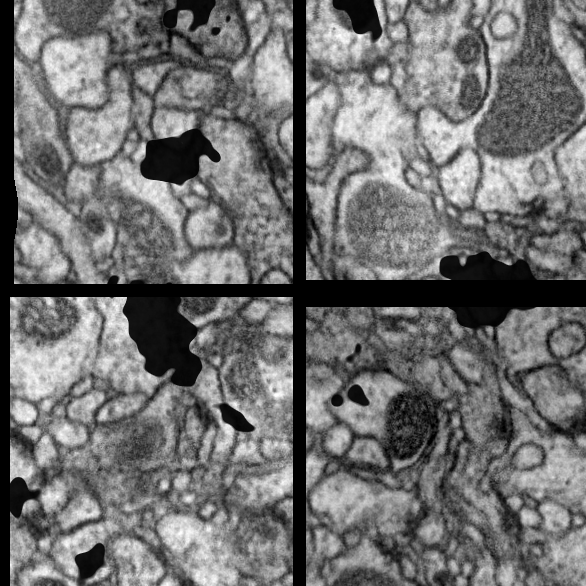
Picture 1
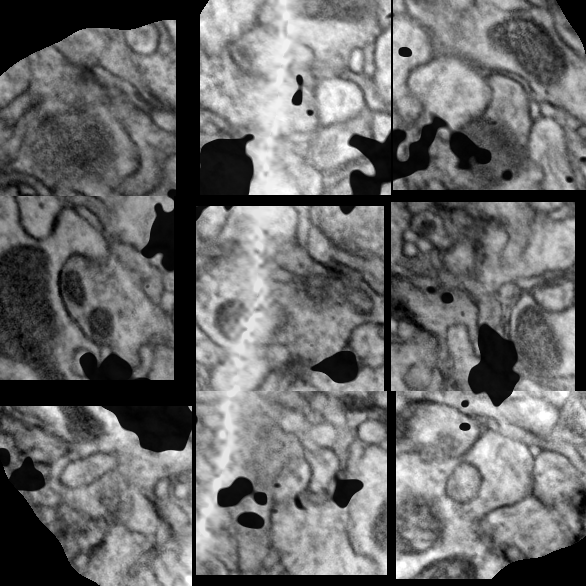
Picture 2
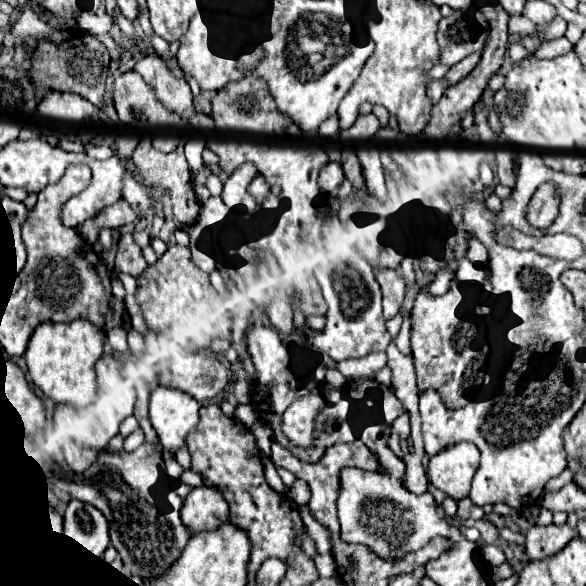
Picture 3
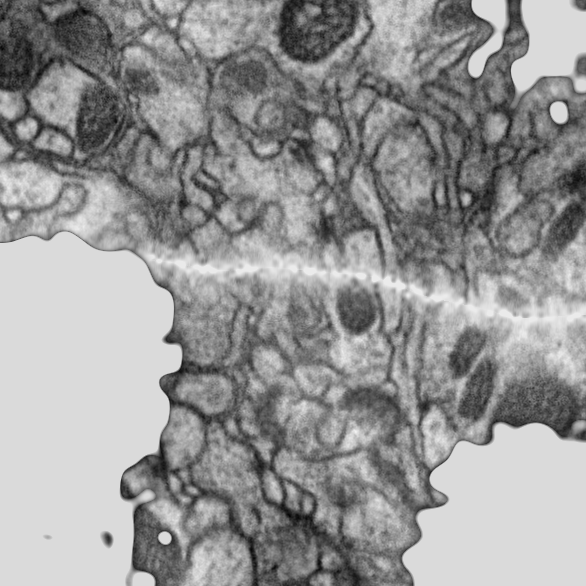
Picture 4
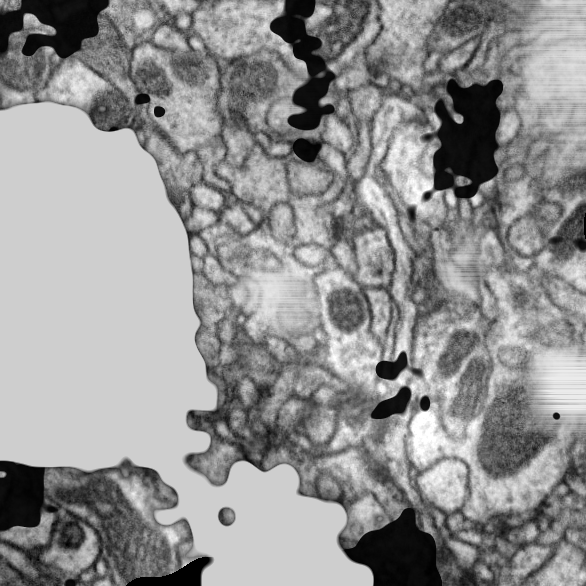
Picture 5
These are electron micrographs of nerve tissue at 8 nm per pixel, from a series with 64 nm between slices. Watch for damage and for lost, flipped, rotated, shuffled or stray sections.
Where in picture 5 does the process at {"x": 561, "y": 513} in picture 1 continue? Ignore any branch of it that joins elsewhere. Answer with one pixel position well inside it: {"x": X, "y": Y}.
{"x": 233, "y": 217}

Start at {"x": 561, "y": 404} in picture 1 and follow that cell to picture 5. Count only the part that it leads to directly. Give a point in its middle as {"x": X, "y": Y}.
{"x": 249, "y": 86}

